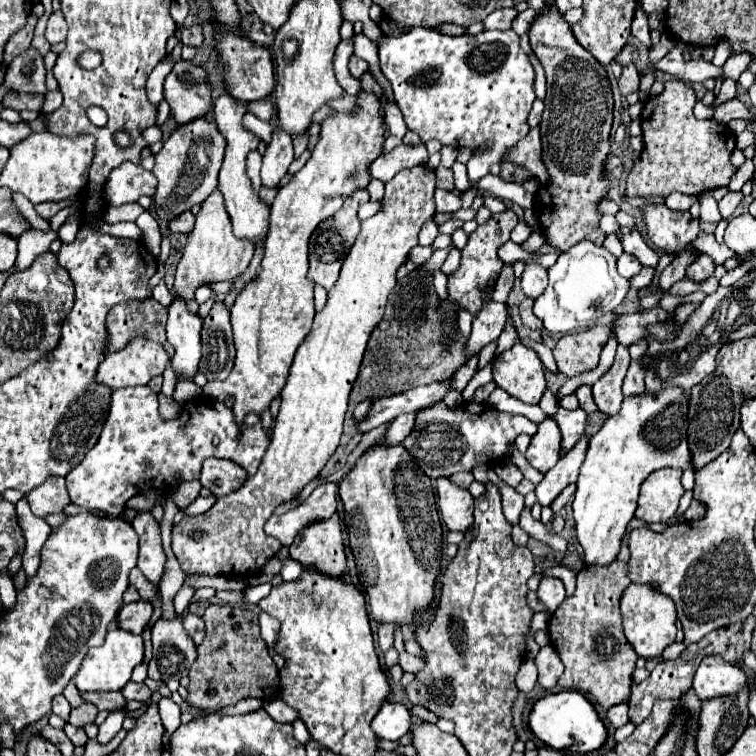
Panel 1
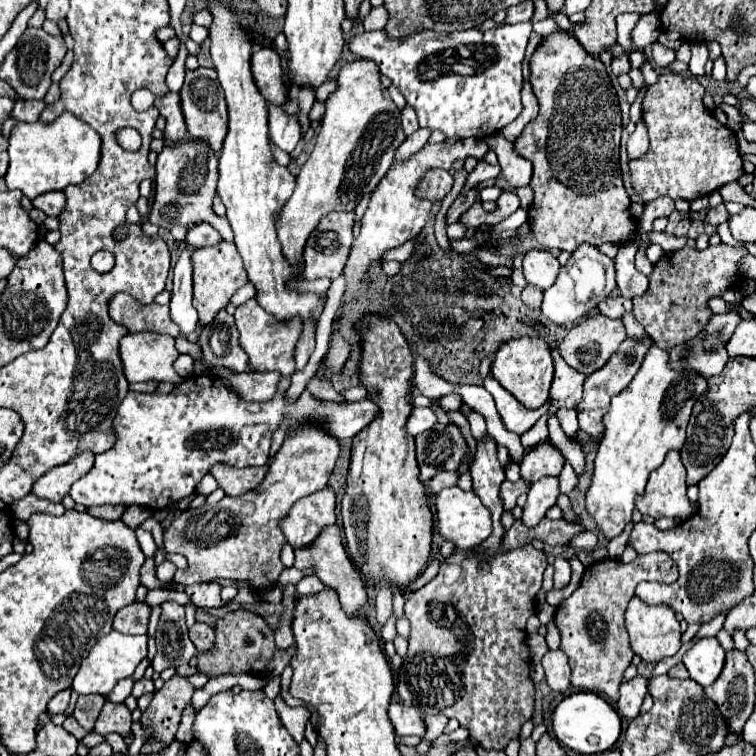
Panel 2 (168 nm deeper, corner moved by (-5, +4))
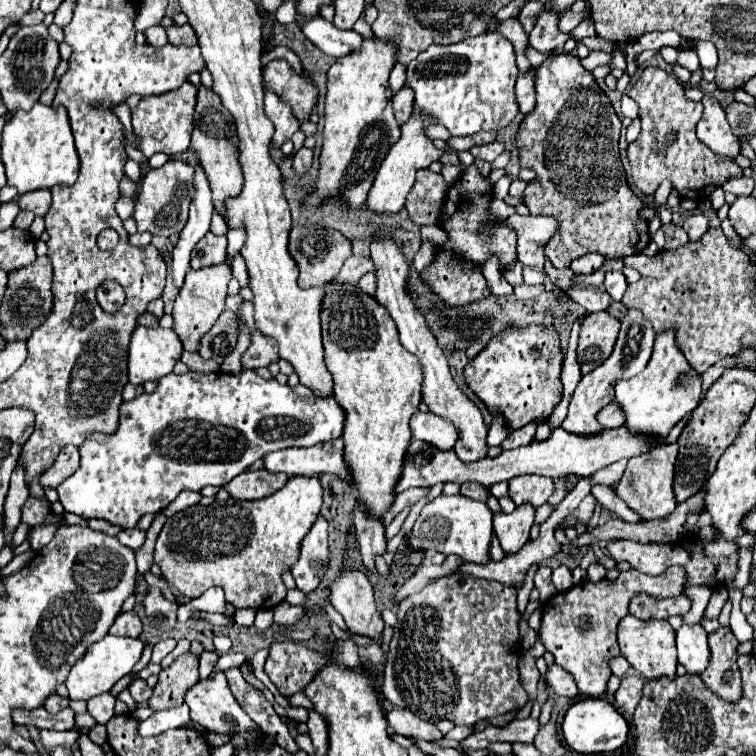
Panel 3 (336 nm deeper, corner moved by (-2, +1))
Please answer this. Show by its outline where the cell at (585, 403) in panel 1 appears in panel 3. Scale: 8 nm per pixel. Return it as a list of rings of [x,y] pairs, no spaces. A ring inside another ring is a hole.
[[[533,422],[533,424],[523,426],[521,430],[511,432],[511,434],[507,436],[507,440],[501,444],[501,448],[503,448],[503,450],[507,450],[507,448],[519,448],[519,446],[529,444],[529,442],[535,438],[535,430],[537,430],[537,424]]]

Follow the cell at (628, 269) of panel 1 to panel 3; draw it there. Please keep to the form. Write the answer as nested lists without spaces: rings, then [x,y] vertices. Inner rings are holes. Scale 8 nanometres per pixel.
[[[609,270],[607,276],[605,276],[605,284],[603,286],[605,286],[607,294],[613,300],[621,300],[625,290],[627,290],[627,286],[629,286],[629,282],[627,282],[627,278],[625,278],[625,274],[621,270]]]

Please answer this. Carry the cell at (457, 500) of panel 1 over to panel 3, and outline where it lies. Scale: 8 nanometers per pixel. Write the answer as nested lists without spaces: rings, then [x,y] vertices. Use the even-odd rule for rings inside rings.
[[[437,496],[427,502],[415,520],[411,532],[425,550],[435,550],[441,554],[457,554],[465,562],[487,564],[489,562],[489,544],[493,534],[493,512],[485,502],[477,502],[465,496]]]

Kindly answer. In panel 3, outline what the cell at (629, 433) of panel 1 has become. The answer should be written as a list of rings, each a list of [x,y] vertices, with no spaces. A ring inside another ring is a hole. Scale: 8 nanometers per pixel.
[[[673,330],[659,334],[647,368],[635,378],[619,380],[615,384],[615,402],[625,412],[625,428],[633,434],[651,438],[651,446],[655,442],[665,442],[669,430],[701,404],[701,376],[685,362],[673,336]]]

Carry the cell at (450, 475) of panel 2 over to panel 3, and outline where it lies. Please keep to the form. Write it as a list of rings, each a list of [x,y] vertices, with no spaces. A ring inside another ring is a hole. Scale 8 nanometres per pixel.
[[[411,488],[411,490],[405,490],[405,492],[397,494],[397,498],[395,498],[395,502],[393,502],[393,506],[391,506],[391,510],[383,516],[381,522],[387,526],[403,508],[411,508],[411,506],[415,506],[419,500],[427,498],[429,490],[431,490],[431,488]]]

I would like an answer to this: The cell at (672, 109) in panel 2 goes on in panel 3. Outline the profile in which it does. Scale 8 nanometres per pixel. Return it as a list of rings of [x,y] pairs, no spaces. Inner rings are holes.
[[[647,66],[637,84],[629,90],[629,96],[639,104],[641,134],[627,148],[627,156],[633,170],[633,182],[643,194],[651,196],[663,180],[669,180],[673,190],[683,198],[705,202],[715,188],[721,188],[731,178],[743,176],[743,170],[731,158],[715,154],[697,140],[695,126],[703,114],[703,106],[685,98],[685,86],[675,76],[661,68]]]

